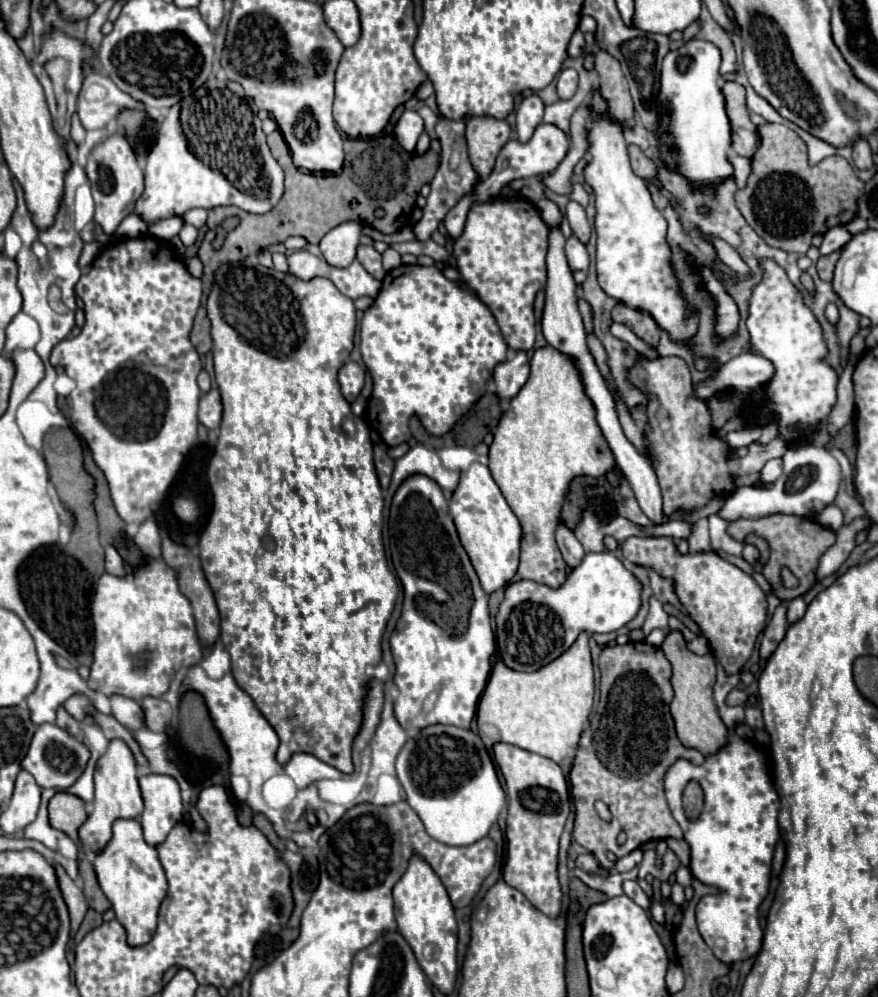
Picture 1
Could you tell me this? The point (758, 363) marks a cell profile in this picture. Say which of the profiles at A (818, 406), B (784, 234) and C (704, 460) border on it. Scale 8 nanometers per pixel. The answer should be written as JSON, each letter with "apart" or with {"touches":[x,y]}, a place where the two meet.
{"A":{"touches":[769,361]},"B":"apart","C":{"touches":[696,396]}}

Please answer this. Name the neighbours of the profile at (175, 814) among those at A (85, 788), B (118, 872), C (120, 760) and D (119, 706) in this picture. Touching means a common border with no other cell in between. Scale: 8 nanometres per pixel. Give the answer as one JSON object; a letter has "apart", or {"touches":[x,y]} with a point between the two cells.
{"A":"apart","B":{"touches":[144,837]},"C":{"touches":[141,796]},"D":"apart"}

